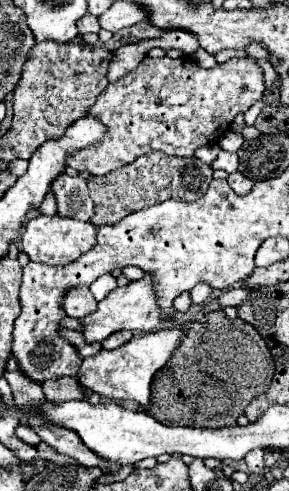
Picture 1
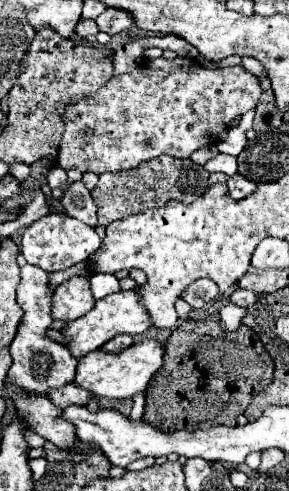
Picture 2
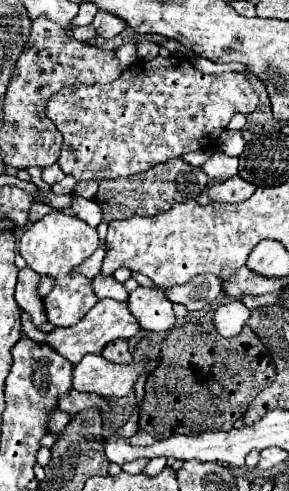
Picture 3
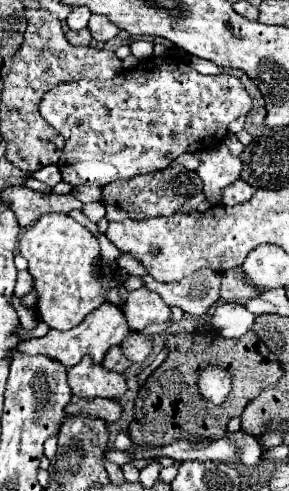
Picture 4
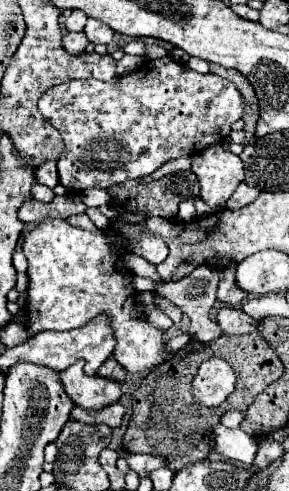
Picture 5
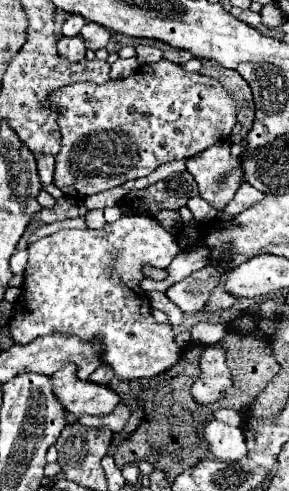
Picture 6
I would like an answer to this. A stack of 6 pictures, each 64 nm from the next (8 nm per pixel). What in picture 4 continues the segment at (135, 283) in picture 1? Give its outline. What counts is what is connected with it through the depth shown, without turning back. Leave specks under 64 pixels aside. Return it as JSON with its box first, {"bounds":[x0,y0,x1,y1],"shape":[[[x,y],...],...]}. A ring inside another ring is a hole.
{"bounds":[18,302,130,366],"shape":[[[104,302],[102,306],[98,306],[94,312],[90,312],[78,326],[74,326],[72,330],[60,332],[60,330],[50,330],[46,336],[42,338],[32,338],[32,340],[24,340],[18,344],[18,350],[28,354],[28,356],[36,356],[36,354],[48,354],[54,360],[60,360],[64,366],[74,366],[80,362],[82,356],[92,356],[92,360],[100,362],[104,358],[104,352],[114,346],[120,344],[124,340],[124,336],[130,334],[130,326],[128,320],[122,312],[122,308],[118,304],[108,304]]]}

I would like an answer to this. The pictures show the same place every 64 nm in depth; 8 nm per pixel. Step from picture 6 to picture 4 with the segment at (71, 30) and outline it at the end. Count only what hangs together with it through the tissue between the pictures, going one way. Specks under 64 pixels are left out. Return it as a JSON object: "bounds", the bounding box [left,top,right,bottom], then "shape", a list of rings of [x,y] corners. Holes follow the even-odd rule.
{"bounds":[66,6,92,30],"shape":[[[78,6],[78,8],[74,8],[74,12],[72,12],[72,16],[66,20],[66,24],[68,24],[70,30],[86,28],[90,16],[92,16],[92,12],[90,12],[86,6]]]}

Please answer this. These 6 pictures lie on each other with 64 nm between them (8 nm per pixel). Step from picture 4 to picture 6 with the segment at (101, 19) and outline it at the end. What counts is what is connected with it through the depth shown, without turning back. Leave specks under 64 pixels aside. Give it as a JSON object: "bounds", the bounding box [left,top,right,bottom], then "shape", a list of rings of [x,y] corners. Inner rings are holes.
{"bounds":[80,22,110,50],"shape":[[[86,22],[80,34],[82,34],[84,42],[86,42],[86,48],[90,48],[90,50],[104,48],[110,42],[110,30],[96,24],[96,22]]]}

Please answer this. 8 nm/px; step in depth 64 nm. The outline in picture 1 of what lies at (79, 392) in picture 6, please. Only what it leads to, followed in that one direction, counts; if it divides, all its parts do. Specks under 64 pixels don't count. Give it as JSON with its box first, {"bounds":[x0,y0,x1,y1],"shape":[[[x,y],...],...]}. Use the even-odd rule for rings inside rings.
{"bounds":[78,324,186,410],"shape":[[[176,324],[172,328],[164,328],[158,332],[132,336],[130,342],[122,344],[116,350],[102,350],[96,356],[84,358],[82,368],[78,372],[78,380],[82,386],[98,392],[100,396],[106,396],[110,400],[134,400],[140,408],[150,410],[152,376],[168,362],[168,358],[180,346],[184,336],[186,336],[184,324]]]}

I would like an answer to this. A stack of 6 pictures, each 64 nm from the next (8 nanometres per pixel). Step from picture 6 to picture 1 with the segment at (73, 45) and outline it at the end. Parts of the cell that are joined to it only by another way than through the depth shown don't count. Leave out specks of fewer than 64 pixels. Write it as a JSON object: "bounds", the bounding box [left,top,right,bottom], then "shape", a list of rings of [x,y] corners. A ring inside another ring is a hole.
{"bounds":[78,14,100,34],"shape":[[[86,14],[86,16],[78,22],[78,30],[80,30],[80,34],[88,34],[88,32],[98,34],[98,30],[100,30],[98,18],[96,18],[94,14]]]}

